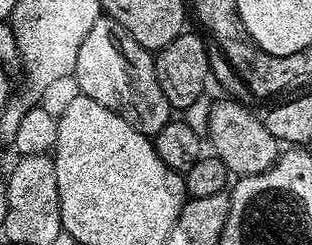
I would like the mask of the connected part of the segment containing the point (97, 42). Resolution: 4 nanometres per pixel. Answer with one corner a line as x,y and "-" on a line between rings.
102,17
91,25
91,33
79,48
79,61
75,61
73,75
77,79
76,90
82,95
99,101
119,117
123,117
139,133
156,137
159,129
171,121
171,108
163,89
159,89
159,77
155,73
154,56
139,45
119,21

